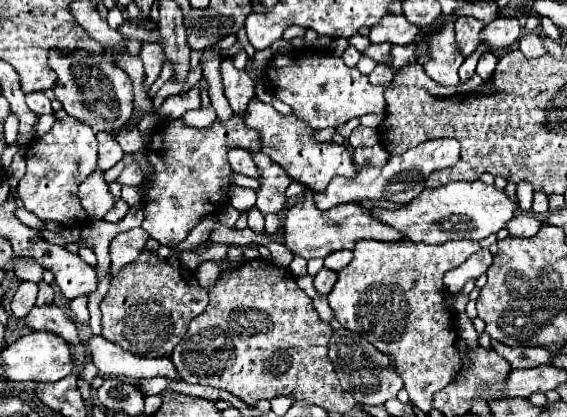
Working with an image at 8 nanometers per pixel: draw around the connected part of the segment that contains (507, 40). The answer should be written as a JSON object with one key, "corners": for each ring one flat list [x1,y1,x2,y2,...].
{"corners":[[500,16,480,32,480,40,488,44,488,50,496,50,496,48,506,48,514,44,520,38,520,32,522,32,522,26,518,18]]}

